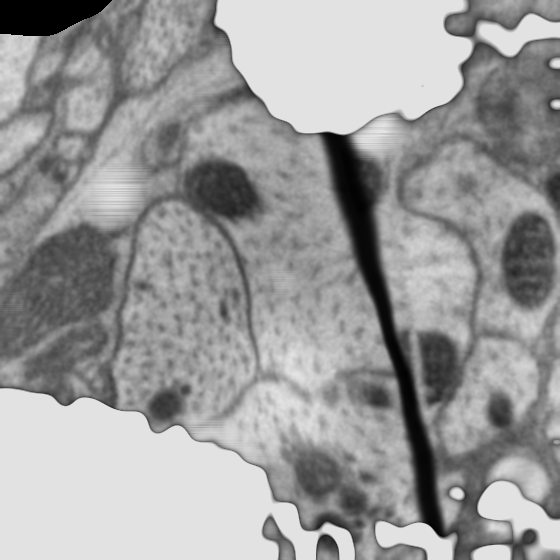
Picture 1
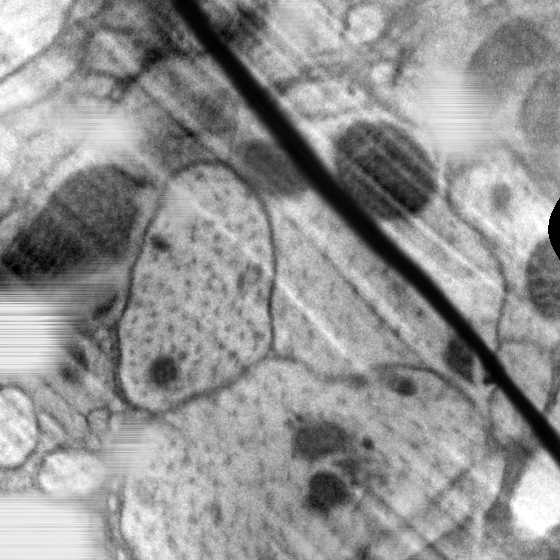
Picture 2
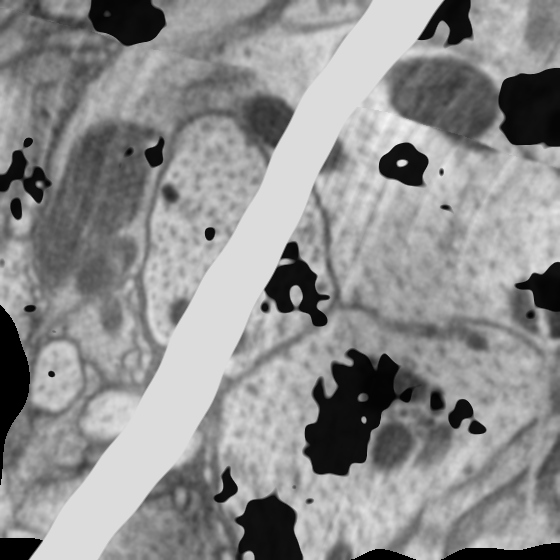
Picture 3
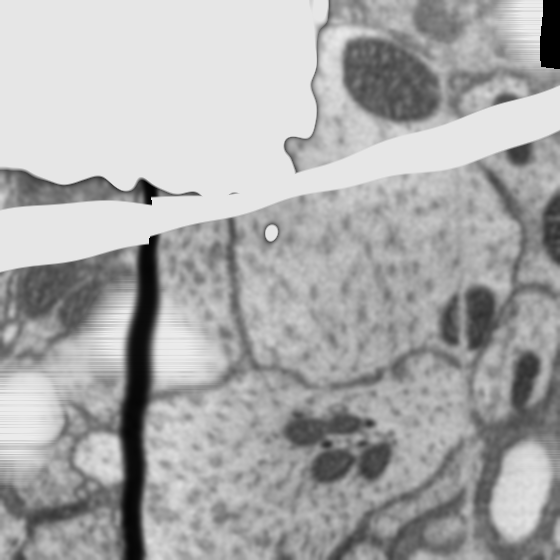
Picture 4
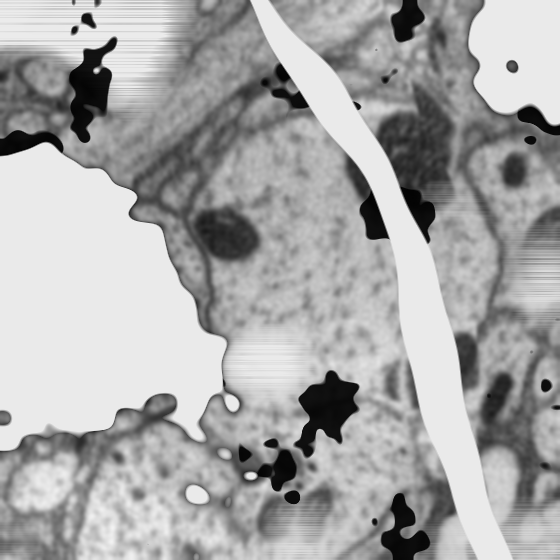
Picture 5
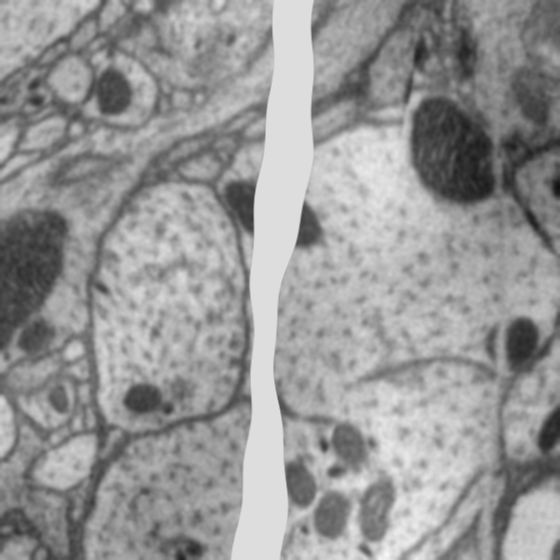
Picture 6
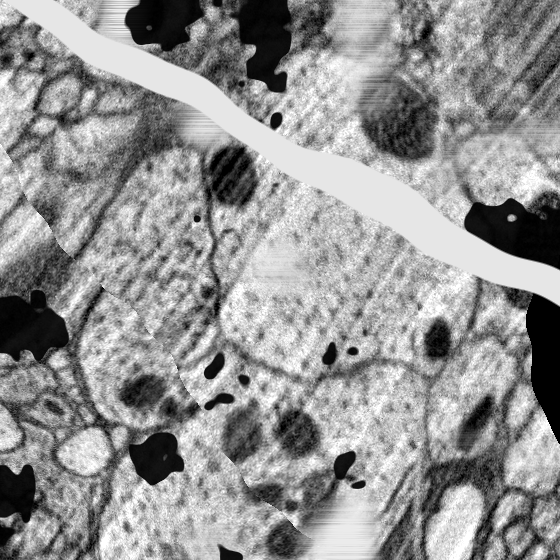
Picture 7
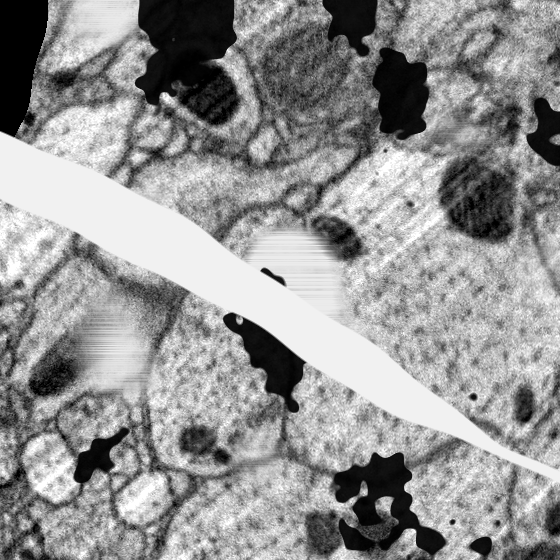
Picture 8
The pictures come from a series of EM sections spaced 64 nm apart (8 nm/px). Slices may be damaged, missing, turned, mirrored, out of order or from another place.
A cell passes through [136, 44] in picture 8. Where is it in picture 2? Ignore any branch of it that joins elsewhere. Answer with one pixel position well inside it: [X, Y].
[121, 53]

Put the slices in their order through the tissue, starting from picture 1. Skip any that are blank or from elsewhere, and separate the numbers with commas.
1, 2, 3, 4, 5, 6, 7, 8

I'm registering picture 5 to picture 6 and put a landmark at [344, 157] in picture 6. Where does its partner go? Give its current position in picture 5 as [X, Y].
[286, 148]

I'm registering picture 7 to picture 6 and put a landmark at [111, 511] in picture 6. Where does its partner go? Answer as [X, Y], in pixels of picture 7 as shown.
[122, 505]

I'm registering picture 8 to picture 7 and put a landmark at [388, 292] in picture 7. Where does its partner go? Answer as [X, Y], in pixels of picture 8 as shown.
[483, 342]

